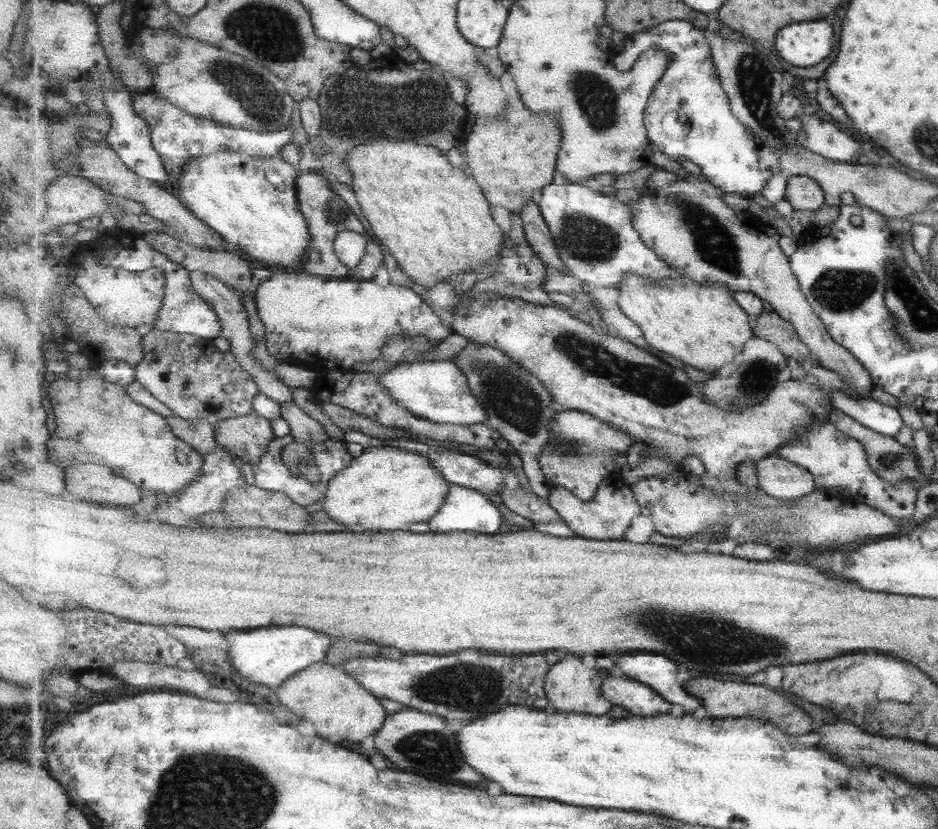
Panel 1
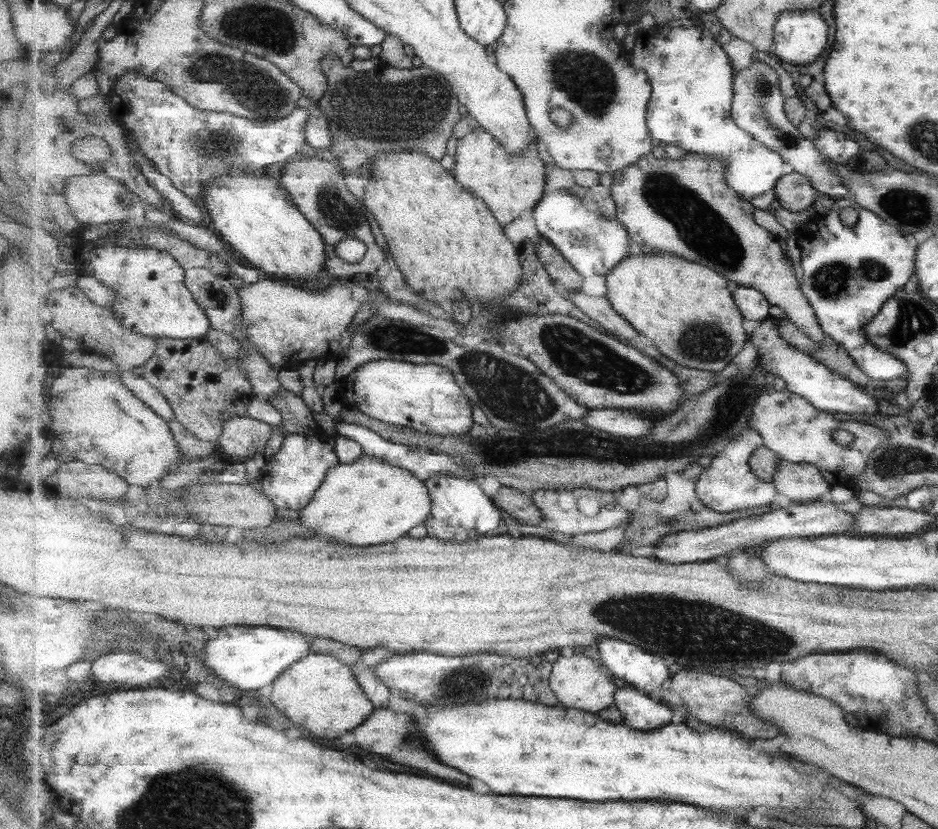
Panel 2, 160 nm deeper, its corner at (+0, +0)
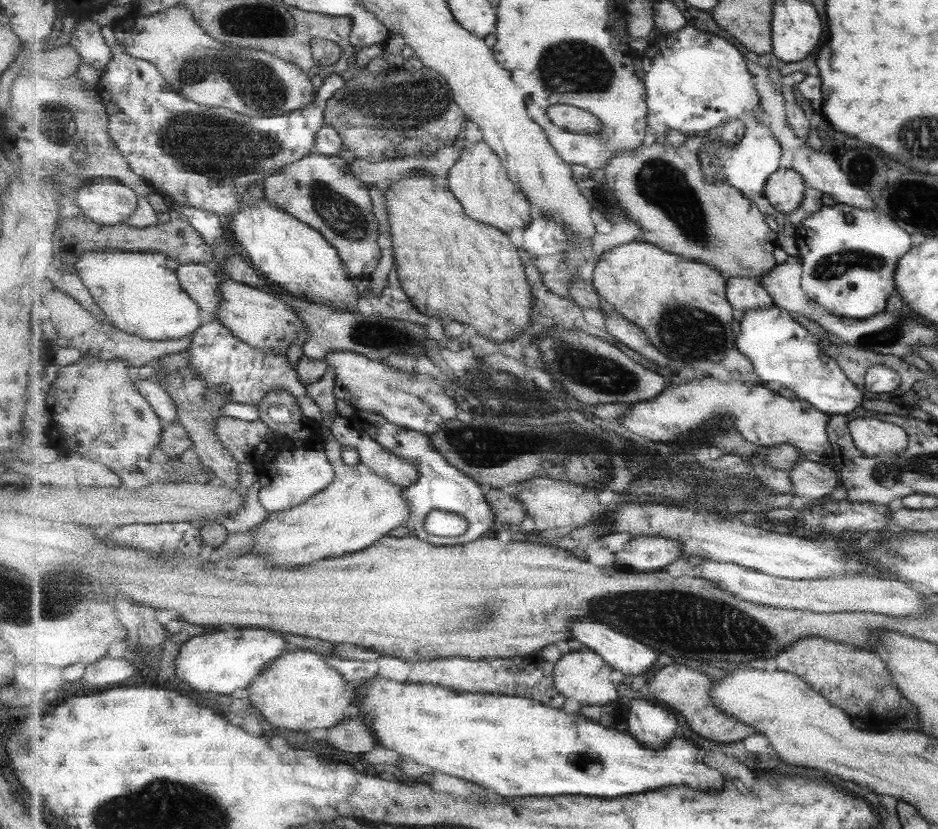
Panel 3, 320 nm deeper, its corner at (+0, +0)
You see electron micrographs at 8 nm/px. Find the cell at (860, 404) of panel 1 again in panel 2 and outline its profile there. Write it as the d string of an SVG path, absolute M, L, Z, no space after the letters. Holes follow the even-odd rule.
M769 316L762 320L758 329L752 334L750 341L759 349L760 366L764 370L770 370L769 375L772 374L771 376L781 378L791 392L809 400L817 410L823 410L827 413L843 412L845 414L857 412L867 416L879 414L876 400L866 391L863 391L859 385L787 342L787 339L783 338L778 329L778 322L775 317Z

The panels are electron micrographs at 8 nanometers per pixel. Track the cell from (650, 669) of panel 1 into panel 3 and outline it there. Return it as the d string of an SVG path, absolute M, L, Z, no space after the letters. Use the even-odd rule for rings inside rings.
M579 618L573 622L571 632L573 638L579 641L584 648L601 655L615 670L619 670L625 675L643 676L643 674L651 672L650 666L653 666L653 662L658 659L657 652L653 652L649 646L635 640L631 635L623 634L623 631L617 627L600 620Z

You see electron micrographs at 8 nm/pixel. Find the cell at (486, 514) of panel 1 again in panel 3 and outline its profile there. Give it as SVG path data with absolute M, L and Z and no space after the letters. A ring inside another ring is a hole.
M363 411L358 416L365 432L373 440L379 442L387 450L398 454L398 456L402 456L402 460L414 464L419 469L420 477L417 484L404 487L404 497L407 500L409 509L411 509L411 518L409 518L406 527L412 536L435 546L453 546L477 541L486 534L490 534L490 530L493 528L493 524L495 524L495 513L491 511L491 504L487 502L487 488L482 486L474 478L471 478L470 475L459 470L459 468L449 464L445 460L445 456L441 456L437 452L437 449L433 448L431 438L429 438L428 434L425 434L423 431L399 426L394 422L388 421L382 414ZM433 510L439 510L444 513L451 512L463 516L469 524L469 530L463 536L457 538L437 537L427 533L426 520Z

